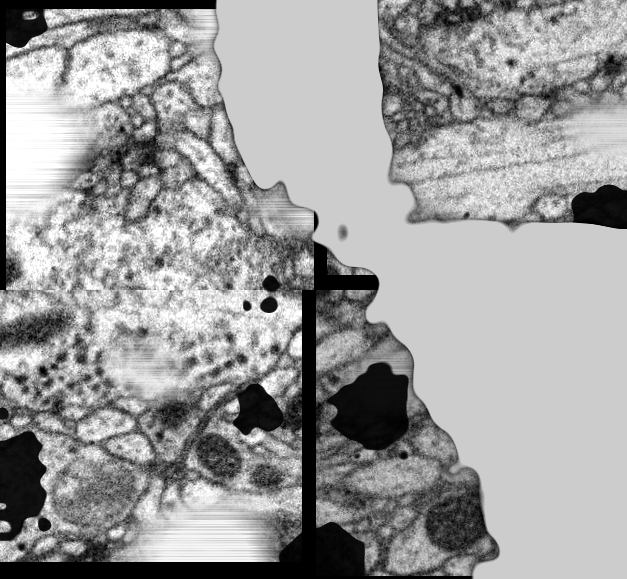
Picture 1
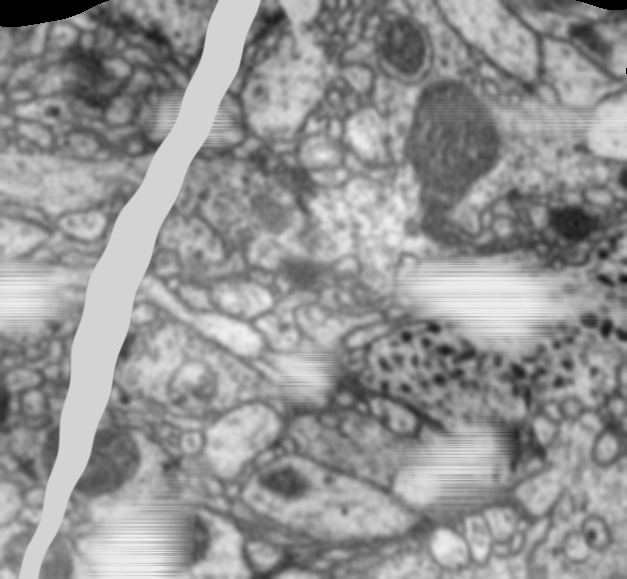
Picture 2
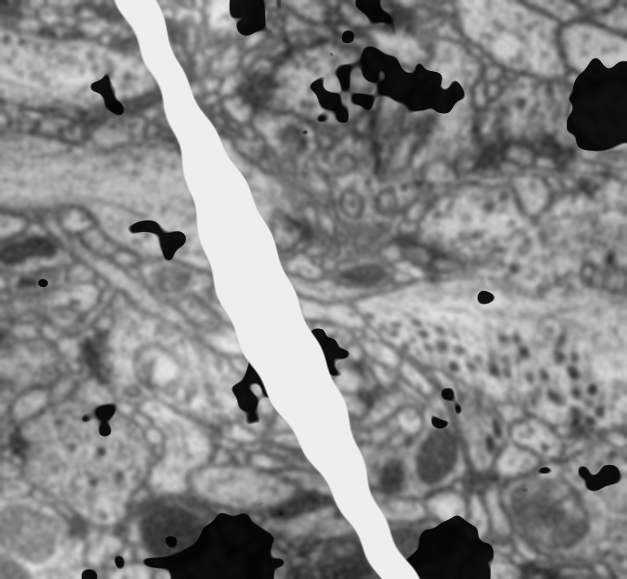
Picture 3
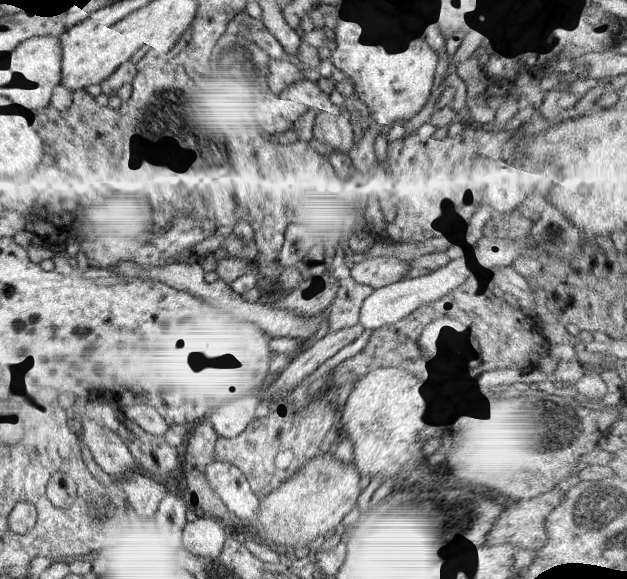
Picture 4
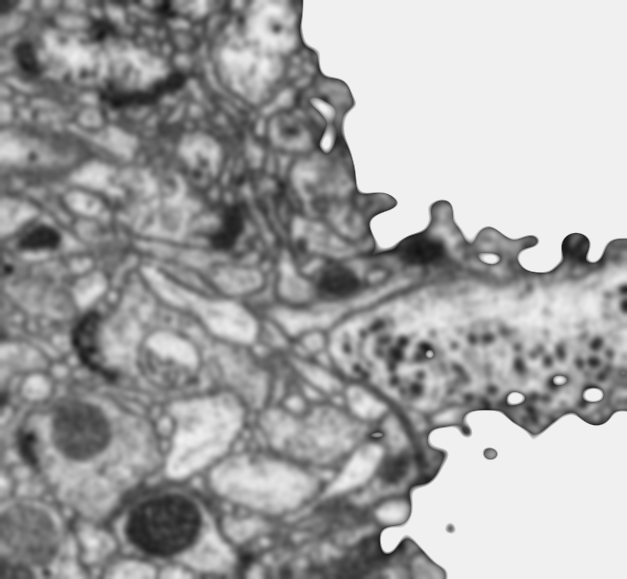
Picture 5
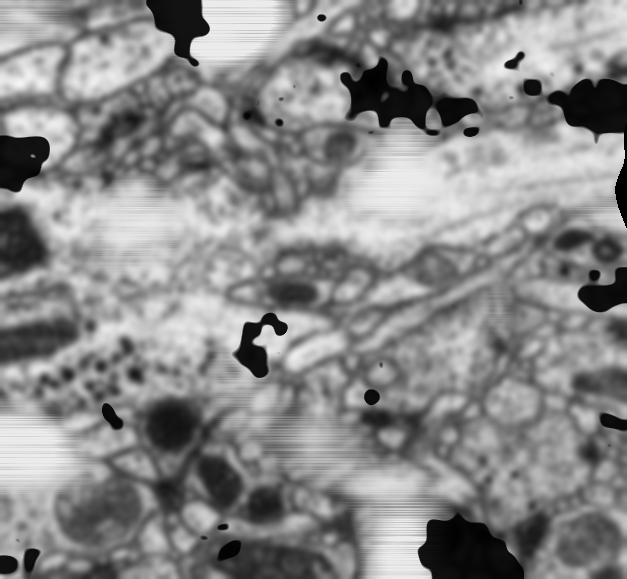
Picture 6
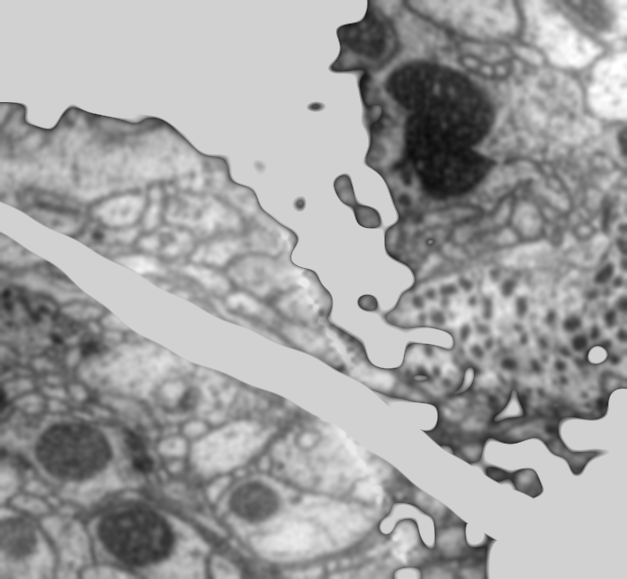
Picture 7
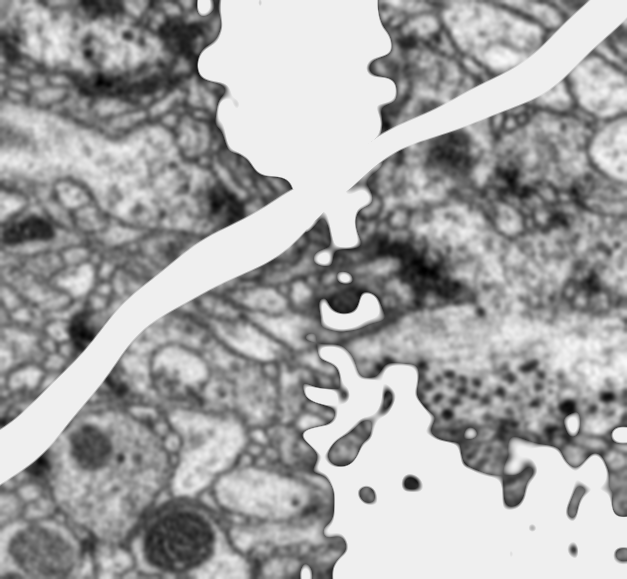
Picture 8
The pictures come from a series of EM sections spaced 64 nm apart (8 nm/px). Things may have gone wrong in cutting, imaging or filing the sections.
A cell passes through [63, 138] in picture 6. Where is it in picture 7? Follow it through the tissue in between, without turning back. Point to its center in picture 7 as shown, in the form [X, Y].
[626, 86]

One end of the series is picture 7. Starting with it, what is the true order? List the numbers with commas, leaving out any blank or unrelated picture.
7, 2, 4, 5, 8, 3, 1, 6

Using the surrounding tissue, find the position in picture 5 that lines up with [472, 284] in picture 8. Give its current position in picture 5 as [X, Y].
[457, 264]

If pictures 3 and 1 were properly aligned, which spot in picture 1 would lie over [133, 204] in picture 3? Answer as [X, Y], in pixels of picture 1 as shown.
[494, 180]

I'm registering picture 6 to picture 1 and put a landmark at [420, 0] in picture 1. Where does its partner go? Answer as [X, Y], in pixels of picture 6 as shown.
[423, 14]

